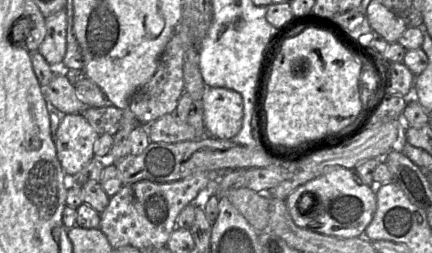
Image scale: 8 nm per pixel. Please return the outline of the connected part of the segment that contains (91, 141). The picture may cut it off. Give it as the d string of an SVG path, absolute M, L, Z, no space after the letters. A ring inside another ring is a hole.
M68 114L62 119L56 134L56 150L70 180L94 157L94 147L99 136L81 114Z

